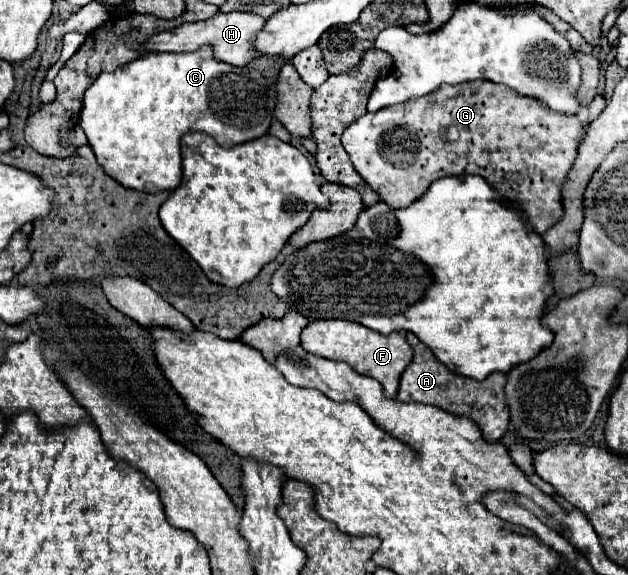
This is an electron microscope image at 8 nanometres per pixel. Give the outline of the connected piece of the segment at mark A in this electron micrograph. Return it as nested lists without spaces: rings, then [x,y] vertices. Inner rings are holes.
[[[412,332],[406,334],[406,340],[414,350],[414,358],[406,366],[406,370],[400,378],[400,388],[398,388],[396,398],[400,402],[422,402],[422,404],[438,406],[440,410],[454,414],[454,416],[466,416],[478,424],[486,442],[498,442],[506,434],[508,420],[510,420],[508,402],[504,398],[506,374],[494,372],[482,382],[468,378],[468,376],[460,376],[460,374],[448,370],[442,362],[438,362],[436,356],[432,354],[432,350],[428,350],[428,346],[424,346]]]

